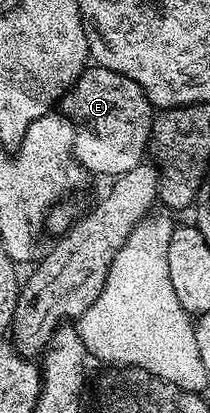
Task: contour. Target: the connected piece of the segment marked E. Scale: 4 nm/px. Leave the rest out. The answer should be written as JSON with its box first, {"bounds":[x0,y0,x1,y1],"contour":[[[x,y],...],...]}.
{"bounds":[62,64,154,176],"contour":[[[95,64],[89,65],[70,89],[64,91],[62,113],[76,130],[72,154],[83,165],[89,175],[112,174],[119,176],[130,172],[130,168],[141,165],[149,153],[148,141],[152,135],[152,119],[154,107],[148,97],[126,76],[114,72],[110,68],[102,68]]]}

